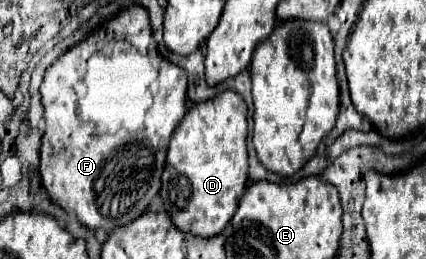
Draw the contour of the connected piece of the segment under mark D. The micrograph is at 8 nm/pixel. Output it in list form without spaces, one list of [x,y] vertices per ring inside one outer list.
[[[225,90],[215,100],[205,100],[187,110],[167,150],[159,196],[173,224],[187,234],[211,238],[223,232],[247,188],[247,106],[245,100]]]

